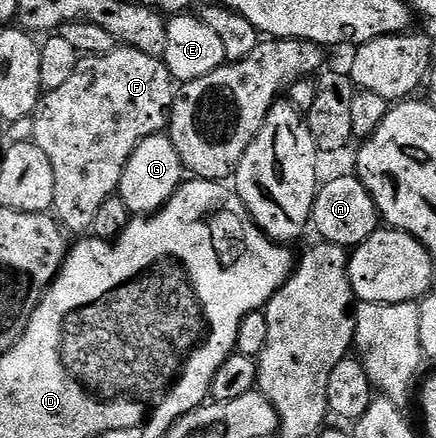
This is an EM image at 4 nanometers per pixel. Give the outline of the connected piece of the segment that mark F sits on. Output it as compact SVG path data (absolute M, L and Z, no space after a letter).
M124 45L114 46L112 51L108 51L102 55L85 55L78 58L75 65L75 73L71 73L71 77L67 77L67 81L63 85L59 85L59 89L46 91L42 94L41 100L37 102L37 108L33 110L31 116L31 124L33 123L33 135L31 135L31 139L39 149L43 149L44 156L51 163L51 173L53 174L55 185L51 211L58 224L66 232L84 231L81 233L85 233L90 230L95 213L98 212L99 207L107 198L117 195L117 187L121 183L121 174L131 157L131 153L135 149L135 145L139 145L139 141L143 141L147 137L162 134L168 128L174 98L175 80L172 73L166 69L164 62L156 55L148 55L139 49Z

